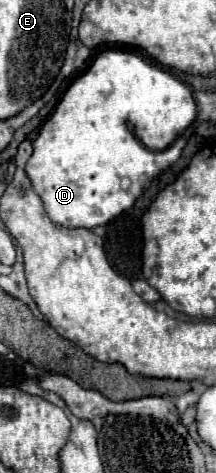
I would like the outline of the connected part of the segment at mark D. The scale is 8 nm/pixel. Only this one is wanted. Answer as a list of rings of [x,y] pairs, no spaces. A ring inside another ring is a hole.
[[[104,50],[96,56],[90,70],[71,83],[54,114],[44,122],[34,140],[34,154],[24,170],[32,182],[32,190],[42,198],[44,210],[54,224],[92,230],[112,222],[122,212],[132,208],[150,182],[180,158],[182,148],[186,146],[186,138],[180,134],[194,122],[194,118],[196,102],[192,90],[184,82],[169,71],[146,62],[140,55]],[[121,125],[128,131],[132,127],[132,136],[121,136]]]

